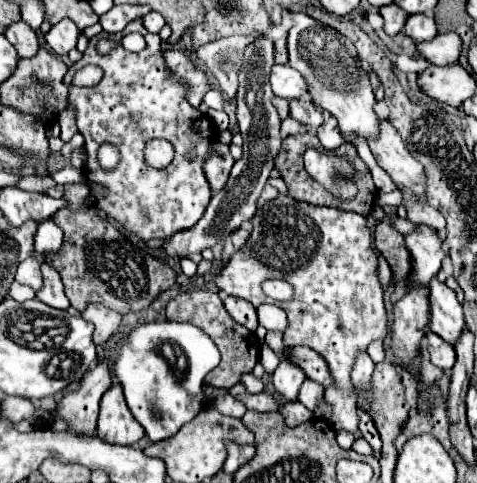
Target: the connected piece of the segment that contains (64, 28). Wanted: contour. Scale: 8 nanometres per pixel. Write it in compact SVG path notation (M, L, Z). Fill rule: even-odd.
M60 20L58 24L54 24L50 28L50 32L46 34L46 42L50 44L50 48L64 56L68 54L72 48L76 48L76 42L78 42L78 36L80 36L80 28L72 22L72 20Z

